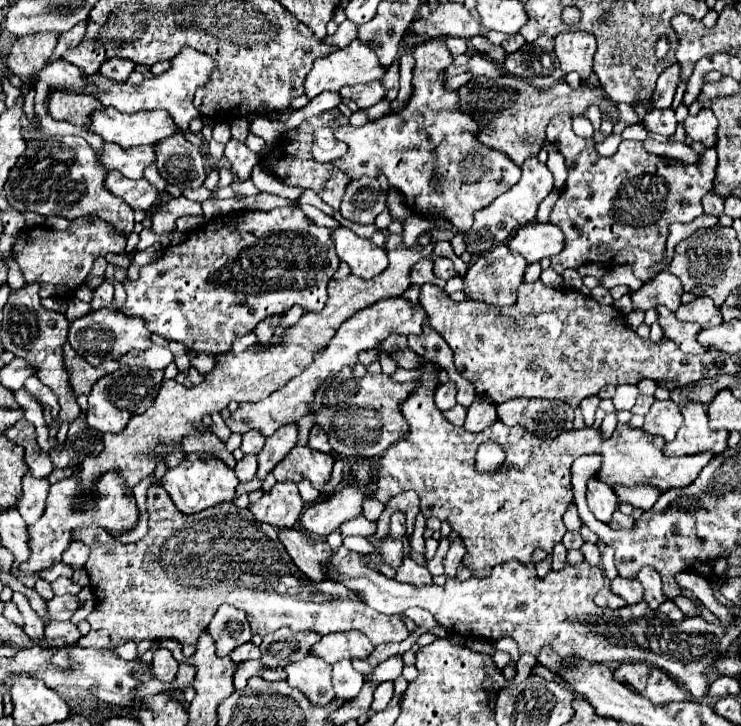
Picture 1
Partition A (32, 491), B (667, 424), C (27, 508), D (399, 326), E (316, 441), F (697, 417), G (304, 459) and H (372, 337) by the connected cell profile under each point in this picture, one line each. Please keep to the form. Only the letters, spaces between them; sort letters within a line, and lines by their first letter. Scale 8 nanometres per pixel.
A C
B
D H
E
F
G

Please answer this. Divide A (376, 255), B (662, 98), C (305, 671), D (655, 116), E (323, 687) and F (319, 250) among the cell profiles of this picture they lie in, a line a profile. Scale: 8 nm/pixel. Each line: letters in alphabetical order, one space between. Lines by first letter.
A
B
C E
D
F

